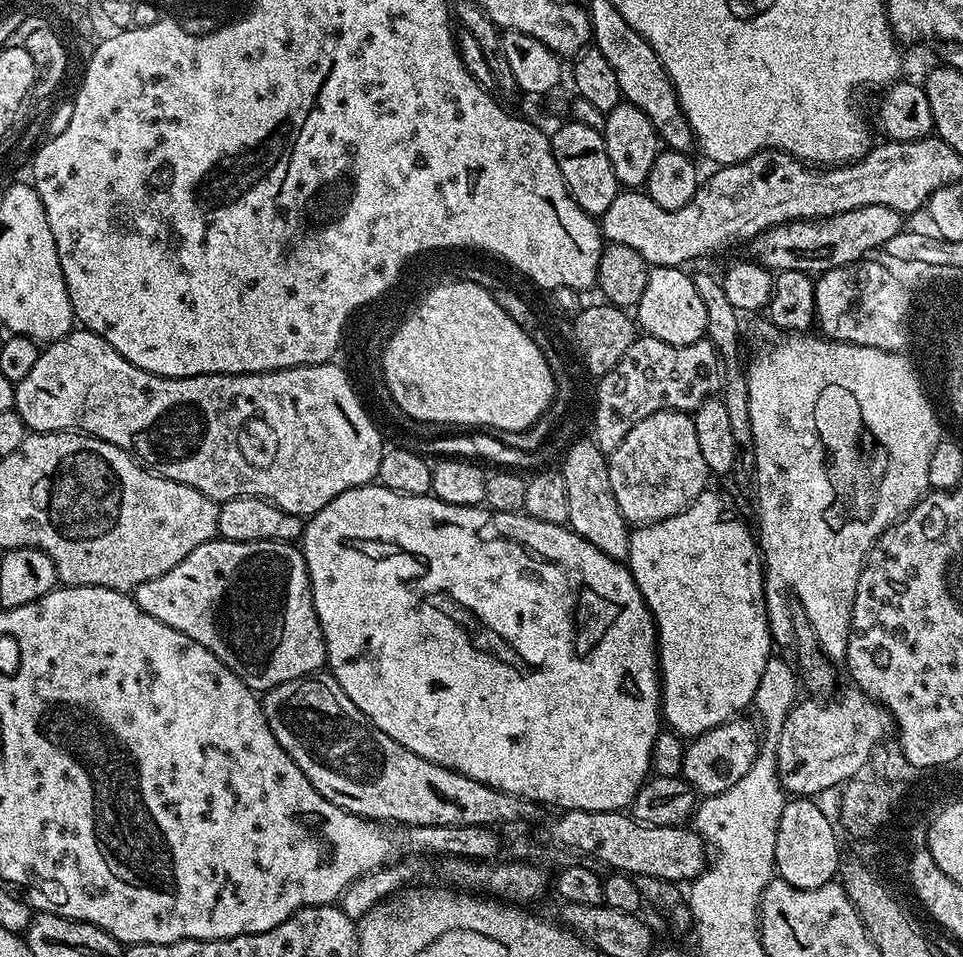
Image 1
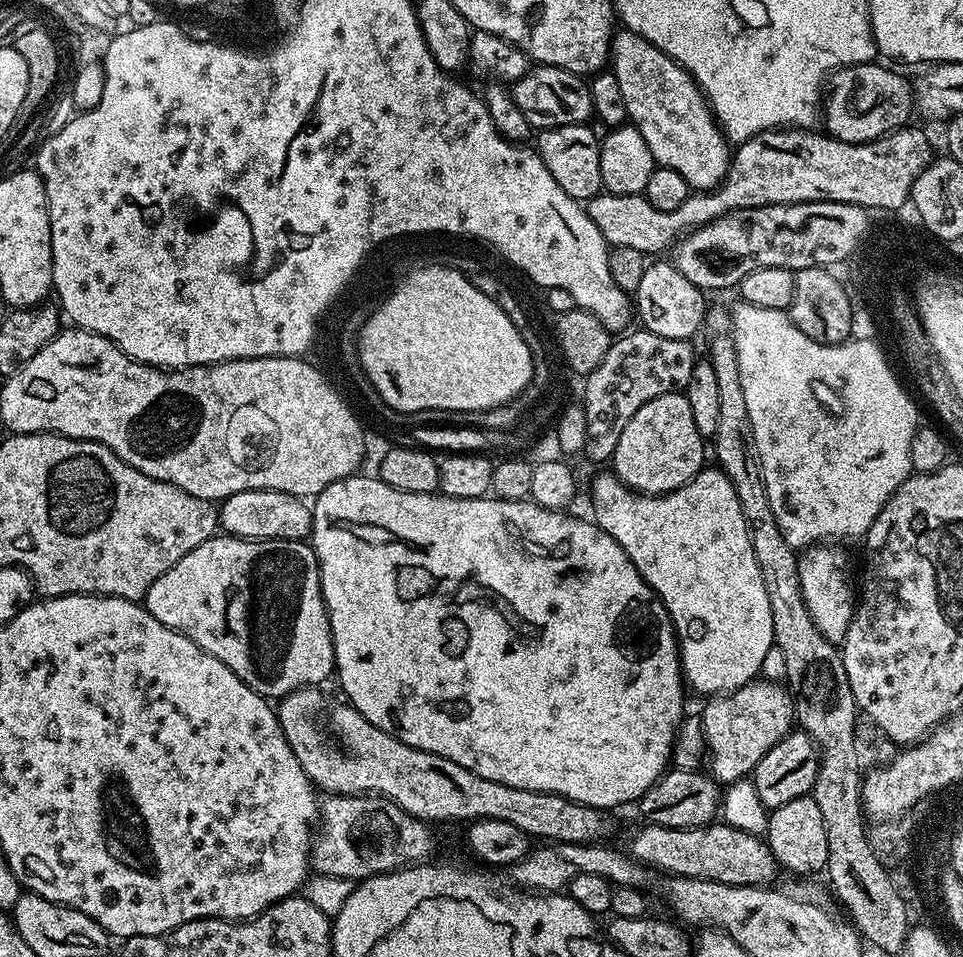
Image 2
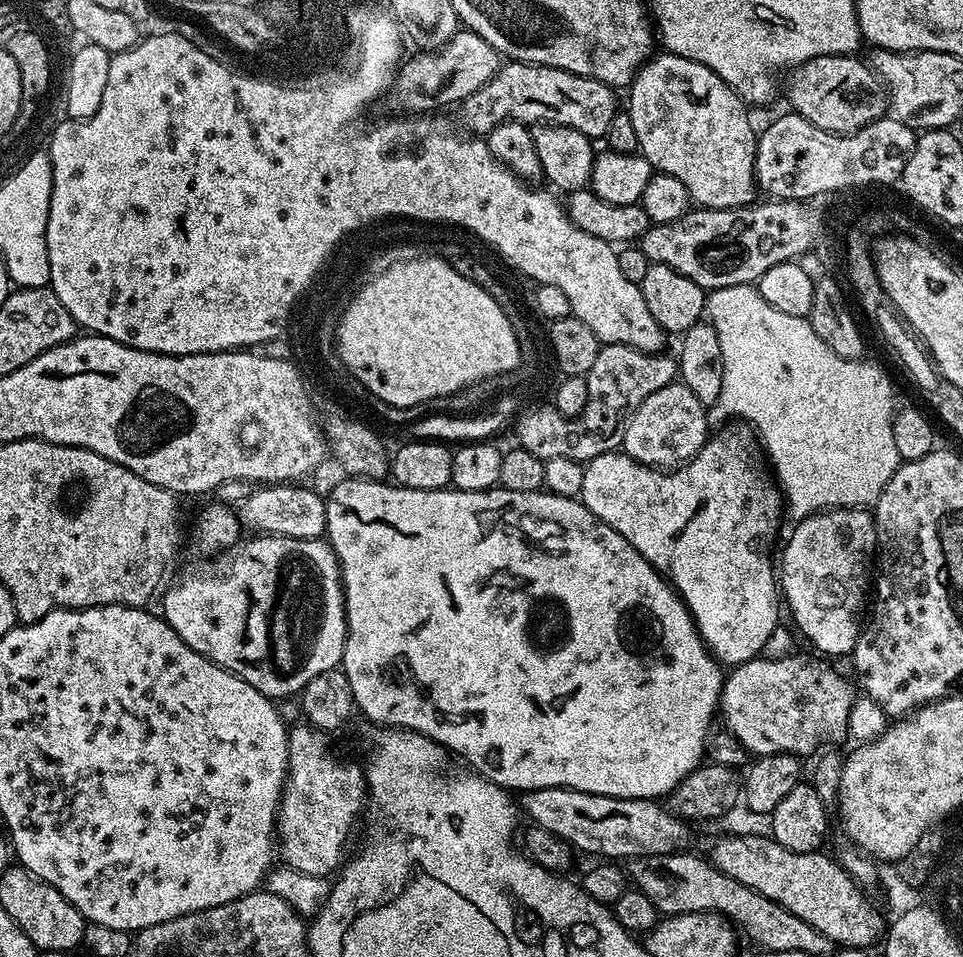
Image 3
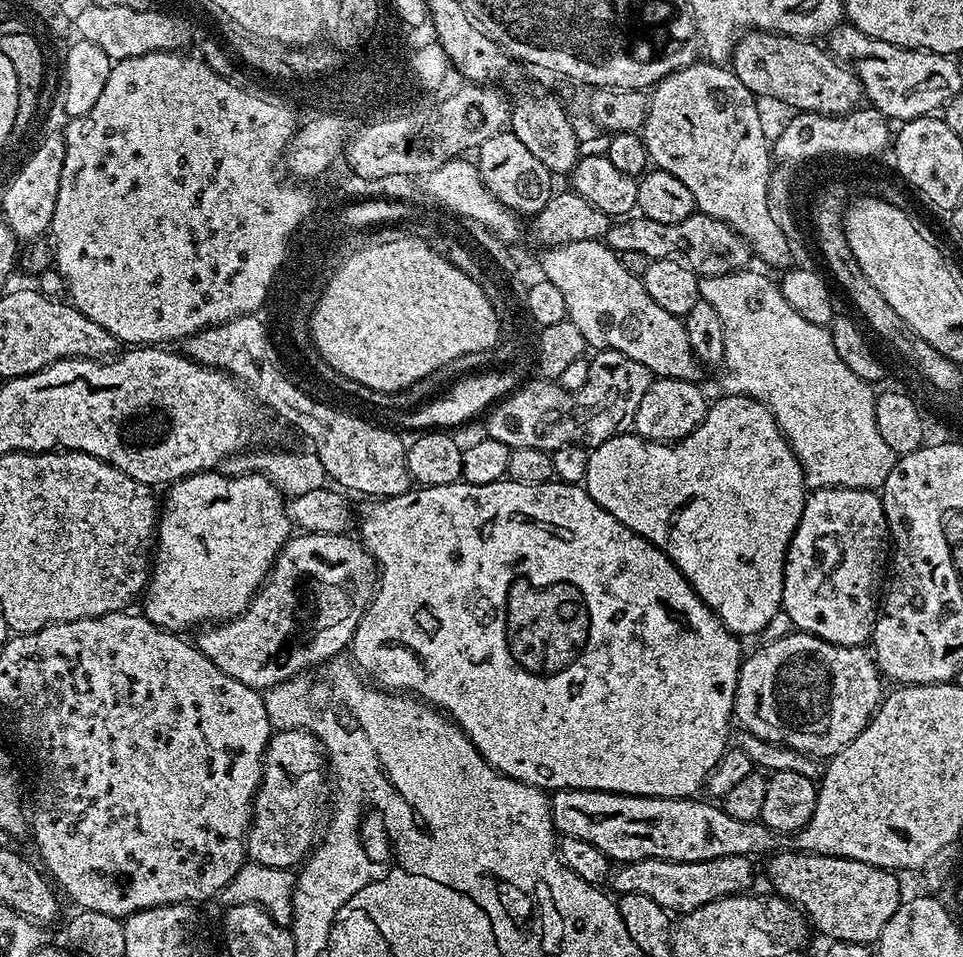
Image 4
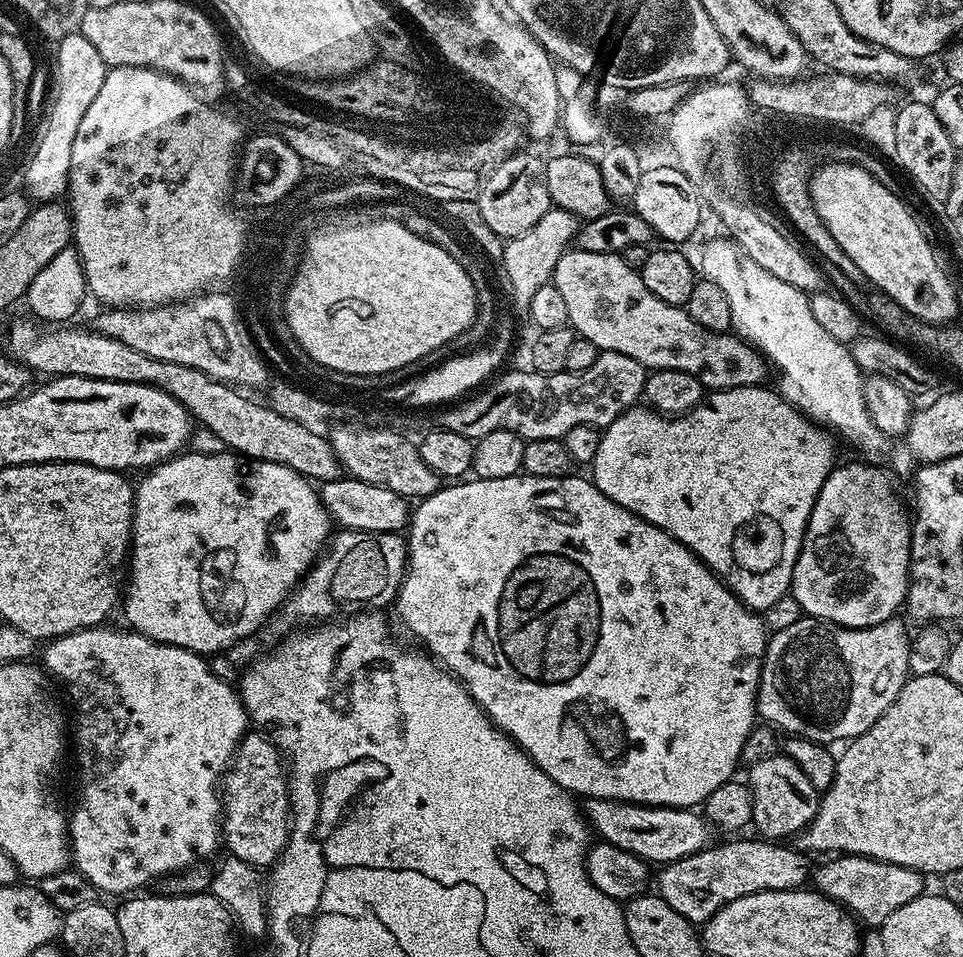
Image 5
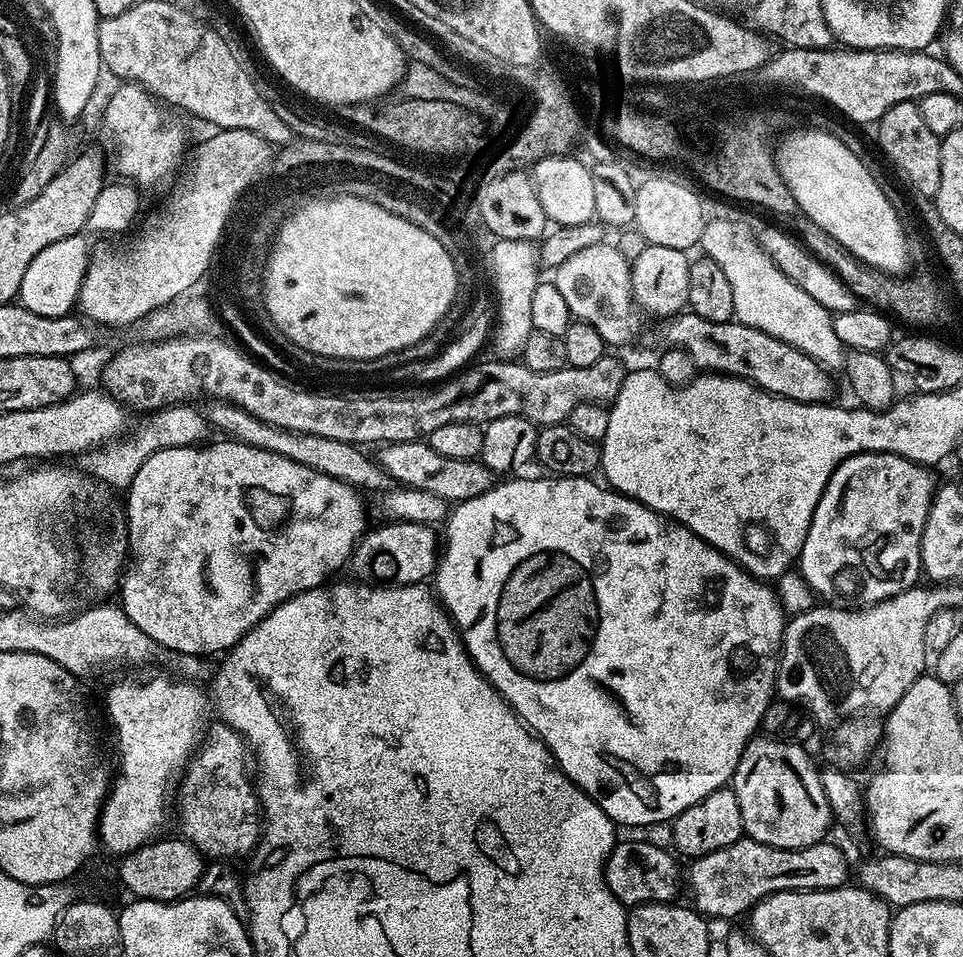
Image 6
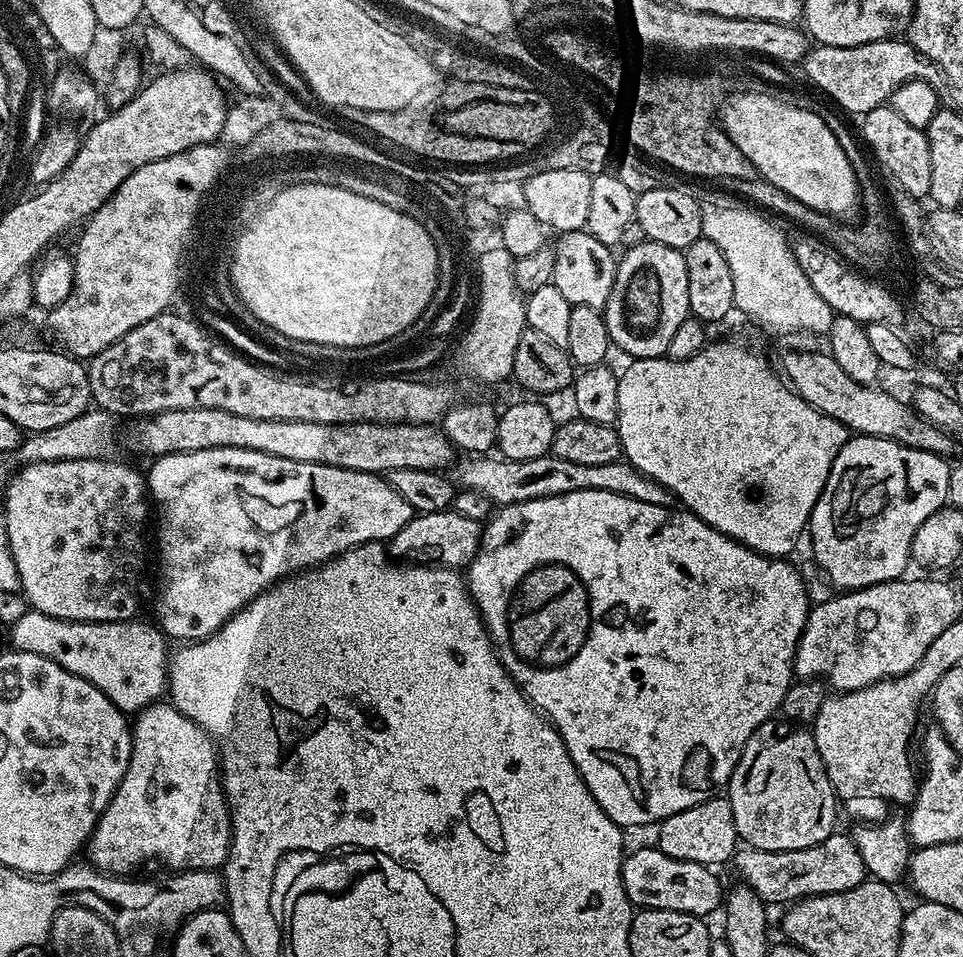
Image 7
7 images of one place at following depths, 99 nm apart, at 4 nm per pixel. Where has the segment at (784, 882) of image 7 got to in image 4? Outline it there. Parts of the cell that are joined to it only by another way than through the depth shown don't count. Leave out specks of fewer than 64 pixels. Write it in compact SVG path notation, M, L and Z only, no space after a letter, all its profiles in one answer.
M747 856L714 858L706 862L629 860L613 871L610 888L620 896L646 894L646 898L654 898L669 914L683 914L698 910L698 906L706 906L706 902L714 902L720 896L735 896L751 889L748 887L752 884L752 864Z

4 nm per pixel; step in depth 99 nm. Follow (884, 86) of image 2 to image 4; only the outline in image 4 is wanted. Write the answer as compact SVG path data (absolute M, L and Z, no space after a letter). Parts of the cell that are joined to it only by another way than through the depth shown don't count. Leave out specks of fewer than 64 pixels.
M748 30L732 47L730 67L753 96L769 96L780 104L789 104L796 112L817 112L823 116L846 116L861 103L858 78L840 64L819 43L798 36Z

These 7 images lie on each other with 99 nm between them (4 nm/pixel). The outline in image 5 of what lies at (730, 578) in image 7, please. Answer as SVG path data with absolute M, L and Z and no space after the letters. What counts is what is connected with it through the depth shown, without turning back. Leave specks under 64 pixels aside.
M517 474L510 478L490 478L489 480L478 480L475 478L465 479L463 482L452 482L449 486L442 486L434 494L423 497L420 504L411 509L410 519L406 529L406 543L408 545L408 570L404 573L404 580L400 583L400 593L396 595L394 609L400 615L400 620L425 644L423 647L447 671L451 672L457 680L463 684L464 689L474 698L474 702L483 712L492 719L500 731L511 738L516 743L517 748L521 748L543 772L550 774L558 786L562 786L566 791L575 794L580 798L591 798L593 800L623 800L625 804L648 804L651 808L691 808L703 805L704 799L718 786L722 786L727 780L733 779L736 764L741 763L740 755L742 746L746 738L752 733L752 729L758 720L756 710L756 695L760 685L760 671L764 665L764 651L768 649L770 639L766 631L766 625L757 613L745 606L736 595L728 588L728 585L720 579L716 573L706 567L696 555L682 542L678 542L666 530L646 522L641 516L635 516L630 510L618 506L598 486L593 484L591 479L584 480L577 474L567 476L555 476L554 478L538 478L537 476L526 476Z

